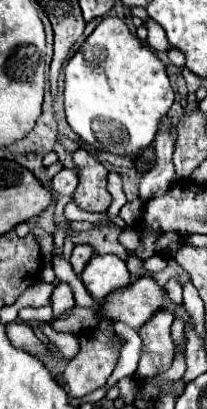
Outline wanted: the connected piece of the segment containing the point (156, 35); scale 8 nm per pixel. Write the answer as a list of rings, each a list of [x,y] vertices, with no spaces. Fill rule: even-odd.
[[[152,18],[147,19],[144,25],[148,31],[148,45],[151,48],[153,47],[156,51],[168,51],[170,44],[163,28]]]

